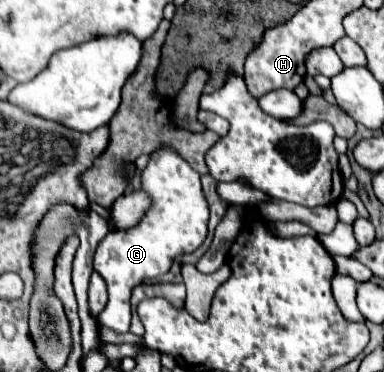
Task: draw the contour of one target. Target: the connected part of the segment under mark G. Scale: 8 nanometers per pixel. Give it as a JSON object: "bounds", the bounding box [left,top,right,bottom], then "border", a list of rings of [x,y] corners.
{"bounds":[93,147,209,333],"border":[[[169,147],[155,151],[141,173],[139,191],[147,193],[151,199],[151,207],[145,211],[141,221],[131,229],[109,231],[95,251],[93,267],[107,281],[109,289],[109,303],[97,315],[97,321],[115,333],[129,333],[129,297],[133,287],[165,275],[175,257],[193,253],[207,237],[209,207],[201,191],[199,173],[191,169],[179,153]]]}

